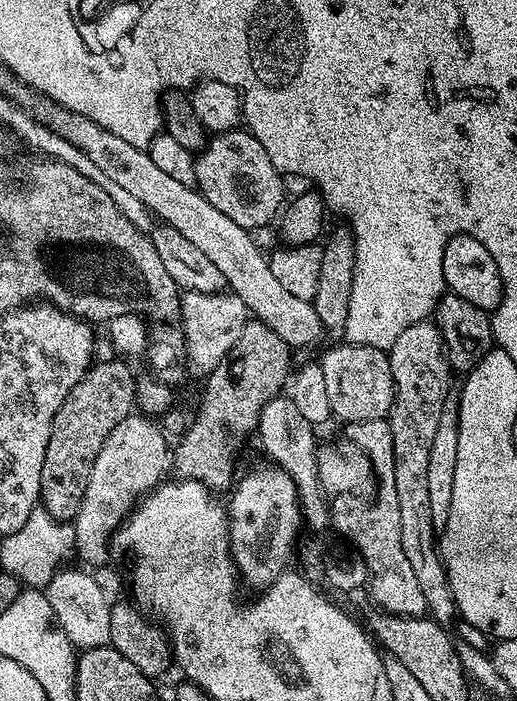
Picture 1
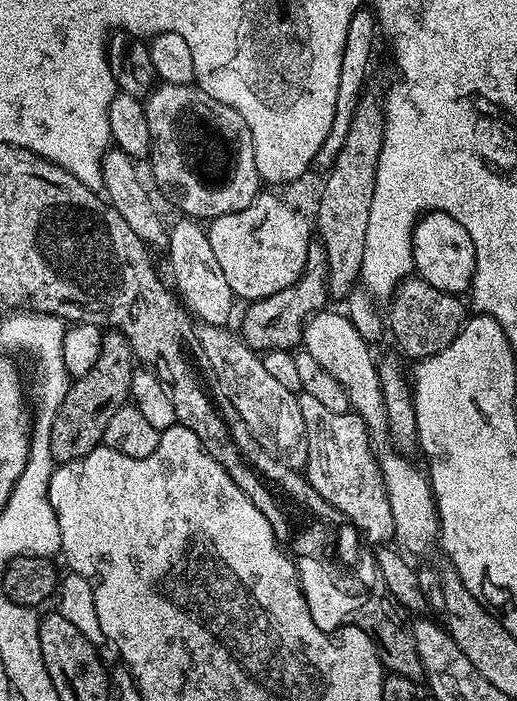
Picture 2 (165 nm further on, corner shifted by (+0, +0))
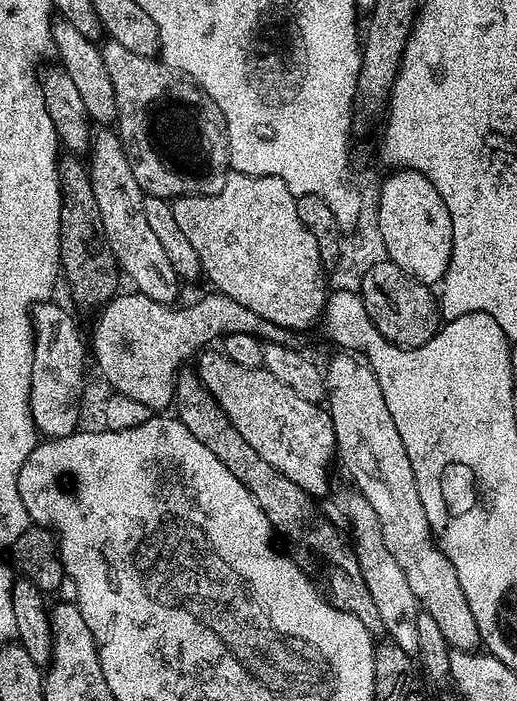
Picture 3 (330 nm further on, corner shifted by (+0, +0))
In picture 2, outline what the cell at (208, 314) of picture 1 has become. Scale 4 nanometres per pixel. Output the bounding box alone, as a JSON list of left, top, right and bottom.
[166,218,234,325]

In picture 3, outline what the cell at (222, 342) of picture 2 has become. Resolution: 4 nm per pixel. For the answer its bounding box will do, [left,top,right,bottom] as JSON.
[86,126,180,304]

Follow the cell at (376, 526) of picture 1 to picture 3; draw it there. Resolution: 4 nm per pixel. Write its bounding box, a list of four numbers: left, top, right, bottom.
[194,350,337,498]

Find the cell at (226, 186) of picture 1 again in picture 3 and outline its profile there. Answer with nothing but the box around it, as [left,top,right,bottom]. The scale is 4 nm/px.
[100,39,230,202]

